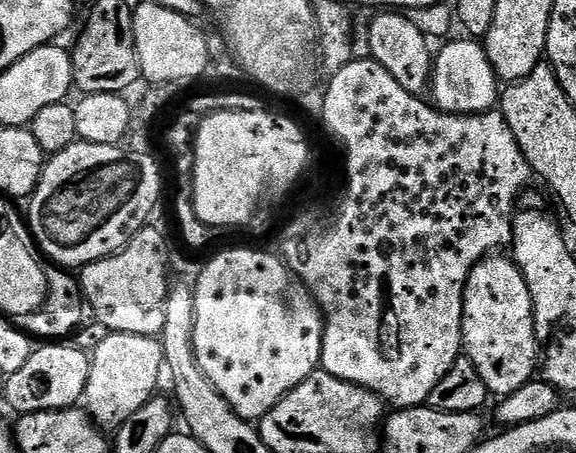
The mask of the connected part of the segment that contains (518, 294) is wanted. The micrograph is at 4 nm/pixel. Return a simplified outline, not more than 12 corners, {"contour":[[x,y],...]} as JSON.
{"contour":[[513,257],[464,288],[462,349],[491,395],[539,369],[532,296]]}

